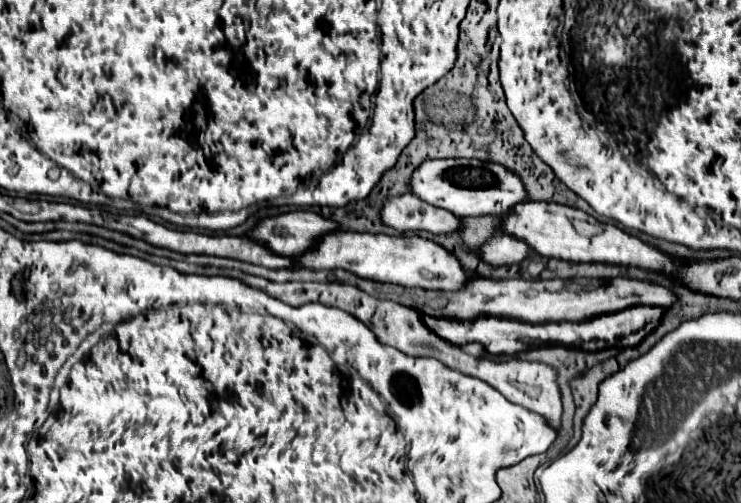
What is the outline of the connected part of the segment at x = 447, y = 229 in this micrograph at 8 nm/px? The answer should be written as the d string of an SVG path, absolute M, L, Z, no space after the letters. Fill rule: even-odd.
M411 193L401 197L387 197L381 207L381 221L399 233L429 231L429 233L457 233L459 217L437 209Z

